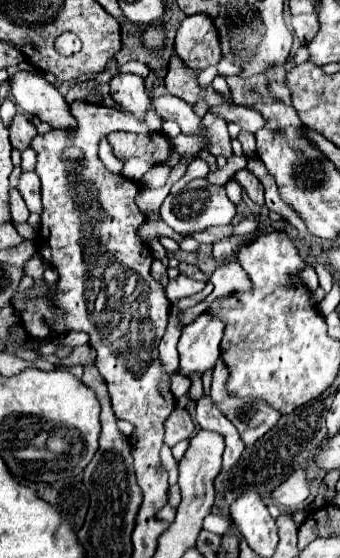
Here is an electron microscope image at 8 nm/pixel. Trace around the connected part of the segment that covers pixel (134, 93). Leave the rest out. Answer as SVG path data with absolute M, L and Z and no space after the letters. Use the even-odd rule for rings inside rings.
M117 74L111 80L111 98L139 120L145 118L151 104L143 78L135 74Z

